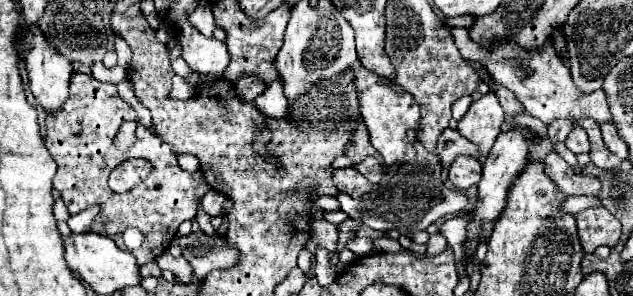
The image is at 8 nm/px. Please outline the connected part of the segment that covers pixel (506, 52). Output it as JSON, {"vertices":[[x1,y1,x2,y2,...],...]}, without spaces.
{"vertices":[[450,29,454,43,460,51,460,55,464,59,470,61,478,61,482,63,488,73,492,75,492,79,500,85,504,85,506,89,510,89,518,101,524,105,524,109,532,115,538,117,540,121,544,121,546,125,550,125,554,119,572,119,572,125,578,125,580,117,590,117,594,119,598,125,604,121,612,121,612,113,608,109,608,97,602,89,596,89,592,93,584,93,576,87,568,61,562,59,552,45,542,47,538,51,524,51,520,49,516,43,506,41,504,45,500,43,498,47,486,51,480,45,474,45,474,41,468,37,468,29]]}

